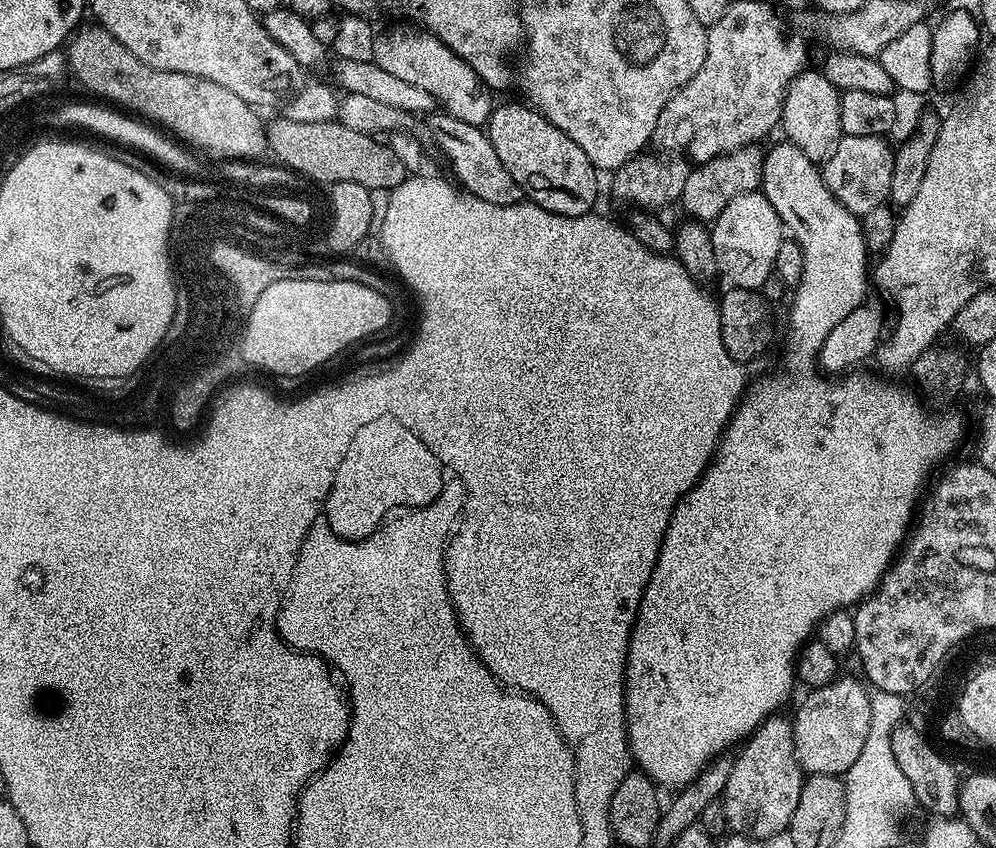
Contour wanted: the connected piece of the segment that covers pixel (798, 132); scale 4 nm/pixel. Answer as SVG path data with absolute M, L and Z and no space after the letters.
M820 70L800 72L784 94L784 105L780 111L780 124L786 135L787 143L798 146L806 158L817 162L827 160L832 147L842 135L842 110L840 109L841 90L827 80Z

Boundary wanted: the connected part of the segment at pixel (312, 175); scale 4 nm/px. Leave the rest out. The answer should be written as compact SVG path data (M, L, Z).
M279 119L267 125L268 152L276 155L283 167L299 174L305 181L317 180L325 186L338 182L358 182L358 186L366 186L370 190L391 190L406 179L400 159L383 139L358 134L358 130L342 126L339 119L326 122Z

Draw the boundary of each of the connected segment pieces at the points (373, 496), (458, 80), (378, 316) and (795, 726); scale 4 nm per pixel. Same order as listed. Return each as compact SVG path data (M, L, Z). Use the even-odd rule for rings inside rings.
M394 411L372 412L366 419L364 419L364 421L362 421L362 423L360 423L360 425L358 425L353 433L353 437L350 438L349 445L346 446L346 451L342 456L342 462L339 463L338 470L335 471L335 478L334 482L331 484L330 494L324 500L324 511L322 514L327 524L330 526L330 530L332 530L334 534L346 541L367 540L368 537L377 531L379 526L385 521L386 517L384 516L392 510L396 512L399 510L407 510L409 508L421 508L422 505L428 505L438 496L446 483L444 467L436 452L429 449L427 441L423 438L424 435L424 428L421 424L416 428L412 428L408 425L408 419L402 418Z
M412 26L404 27L408 28L392 28L376 36L372 51L375 64L382 66L382 70L387 70L389 74L426 90L426 94L435 98L437 105L447 115L467 124L487 125L488 115L494 107L493 89L487 88L476 71L465 60L458 58L458 54L454 54L454 50L450 50L450 46L443 44L437 36Z
M310 280L278 281L266 286L260 299L253 306L248 327L248 352L243 359L261 368L264 372L273 372L273 377L301 376L312 372L319 364L332 360L343 348L380 332L392 320L392 300L358 282L338 281L320 282Z
M844 674L826 686L811 689L796 716L791 717L796 757L805 773L843 777L850 766L854 766L858 754L862 754L862 746L870 730L870 692L856 680L859 679L855 675Z

